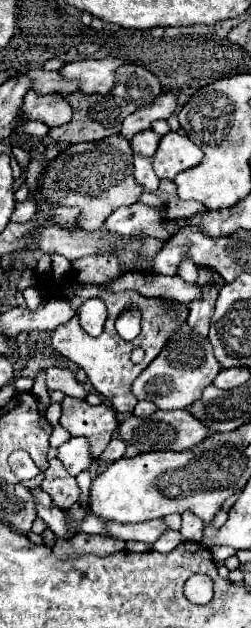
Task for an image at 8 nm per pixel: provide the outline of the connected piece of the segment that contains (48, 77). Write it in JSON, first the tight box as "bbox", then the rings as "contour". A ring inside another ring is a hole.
{"bbox":[26,68,74,96],"contour":[[[40,68],[40,70],[28,70],[26,76],[32,78],[30,90],[34,90],[36,94],[64,92],[64,96],[66,96],[66,94],[74,92],[74,84],[62,84],[62,80],[58,80],[56,72],[46,72]]]}

